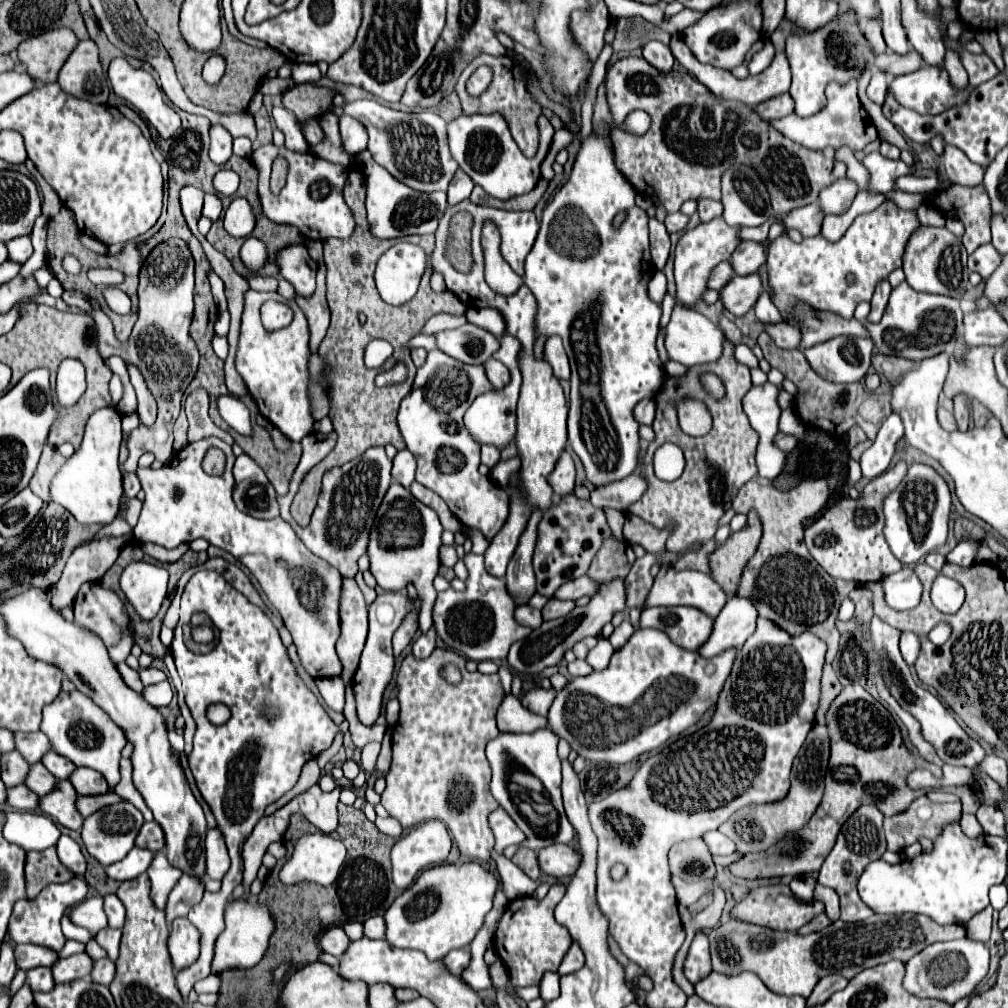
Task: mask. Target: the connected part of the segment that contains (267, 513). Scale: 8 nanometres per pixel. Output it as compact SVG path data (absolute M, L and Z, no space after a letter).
M240 455L234 463L234 479L234 501L240 511L258 519L280 517L276 491L254 459Z

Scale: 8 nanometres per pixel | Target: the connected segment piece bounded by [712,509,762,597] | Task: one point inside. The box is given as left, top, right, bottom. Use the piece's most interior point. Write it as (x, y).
(728, 563)

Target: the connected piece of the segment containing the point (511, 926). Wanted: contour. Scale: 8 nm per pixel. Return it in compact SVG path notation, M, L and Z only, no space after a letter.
M552 885L542 901L534 897L522 897L508 905L504 917L498 923L494 947L510 973L514 987L538 985L544 971L558 971L564 955L568 953L572 939L568 929L554 921L554 903L564 897L564 885Z

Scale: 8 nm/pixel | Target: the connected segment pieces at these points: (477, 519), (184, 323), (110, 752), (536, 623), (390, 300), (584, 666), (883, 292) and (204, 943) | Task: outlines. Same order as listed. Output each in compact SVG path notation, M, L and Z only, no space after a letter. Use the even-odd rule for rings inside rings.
M428 351L426 363L416 373L414 387L404 397L404 401L400 405L400 411L398 411L398 427L402 431L402 437L406 441L408 451L418 461L416 481L422 483L424 487L432 489L434 493L438 493L446 501L450 511L462 521L462 525L466 525L468 529L478 529L486 539L492 539L500 531L500 527L504 525L504 521L508 517L508 501L510 501L510 497L508 497L506 489L496 485L490 477L480 479L480 473L478 473L478 467L480 467L480 443L470 435L470 431L466 429L462 417L464 417L466 409L472 405L472 401L480 393L486 393L490 389L494 389L494 387L488 381L486 369L482 365L464 365L464 363L444 355L442 351Z
M168 239L152 249L140 269L140 309L138 321L132 329L132 335L124 343L116 343L114 353L120 355L126 363L140 367L148 389L158 403L158 419L154 425L140 425L134 429L127 441L128 461L122 465L124 471L136 471L136 463L144 453L154 453L156 461L166 463L172 449L172 425L178 419L182 395L188 383L194 379L200 363L200 353L196 341L190 337L188 329L192 323L194 311L194 259L188 245L182 239Z
M80 691L60 693L50 705L44 707L44 719L42 719L42 733L48 735L52 741L52 749L64 757L68 757L76 767L90 767L98 773L102 773L114 789L114 785L120 781L120 751L124 749L124 733L116 727L116 723L90 699L84 697Z
M528 605L516 607L514 617L516 617L516 621L520 621L520 625L532 627L532 629L538 629L542 625L542 613L534 607L528 607Z
M398 243L378 261L376 287L388 305L402 305L418 291L420 277L426 269L426 255L418 245Z
M576 659L574 663L568 663L568 671L570 671L570 675L572 675L572 677L584 677L584 675L592 673L594 669L592 669L592 667L590 667L586 661Z
M882 281L876 291L874 291L874 297L872 297L872 311L868 315L868 321L870 323L878 323L886 311L886 305L888 305L888 299L890 299L890 283L888 281Z
M204 569L192 575L181 596L180 612L170 648L182 679L186 705L196 721L194 751L188 755L188 763L196 785L226 839L231 861L220 891L206 893L194 911L190 911L190 921L200 931L200 957L196 963L176 973L176 985L182 997L188 999L194 983L210 975L214 943L224 931L224 909L236 885L242 883L244 863L240 851L244 841L250 837L258 819L262 819L264 809L296 785L300 769L310 755L316 757L330 747L338 727L298 675L280 641L278 629L268 615L252 605L240 591L232 589L220 573ZM194 612L208 613L218 629L220 641L208 655L186 651L182 640L182 626L190 623ZM212 703L230 707L232 717L228 723L214 725L208 721L206 711ZM266 707L278 709L274 719L264 715Z

